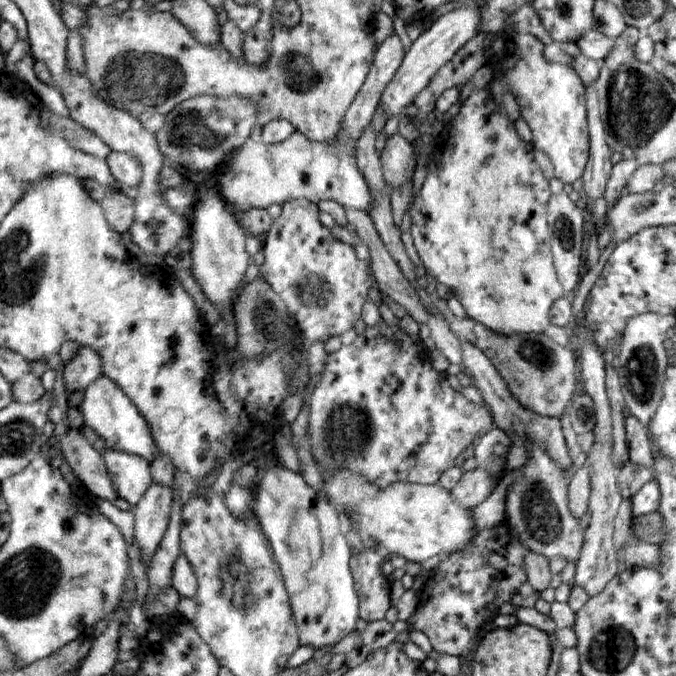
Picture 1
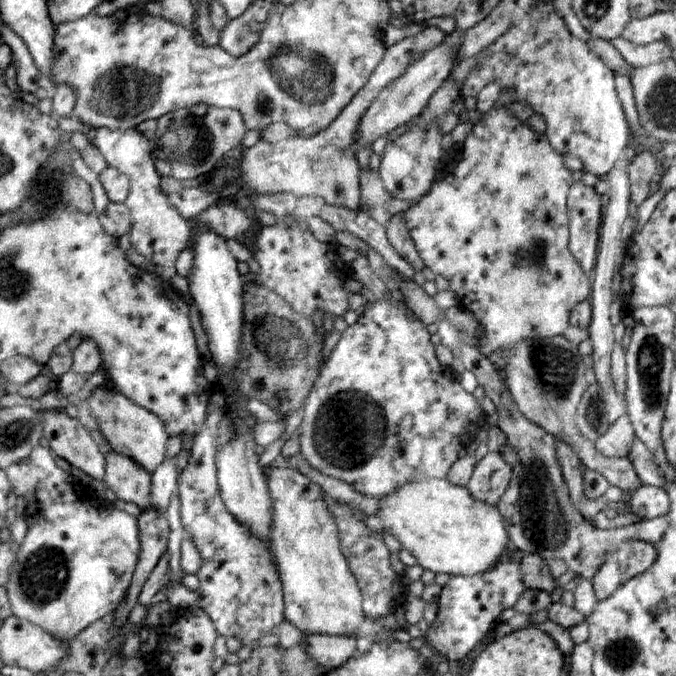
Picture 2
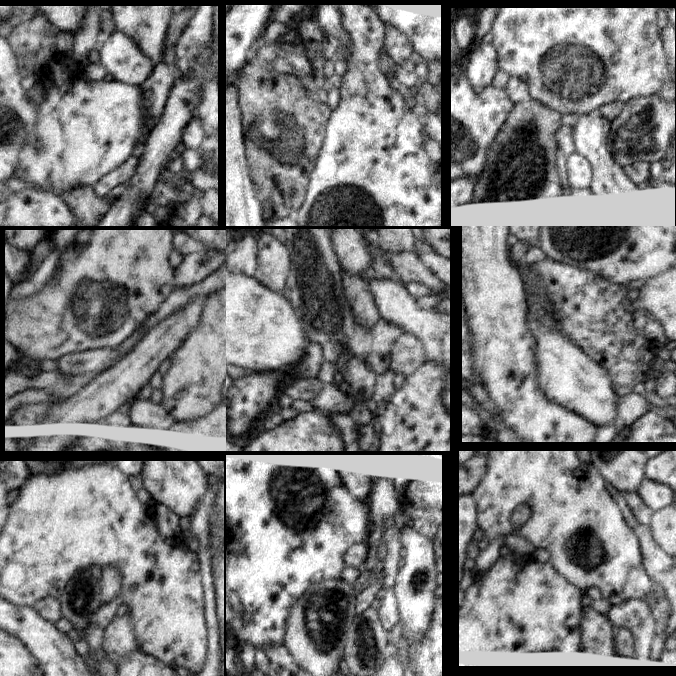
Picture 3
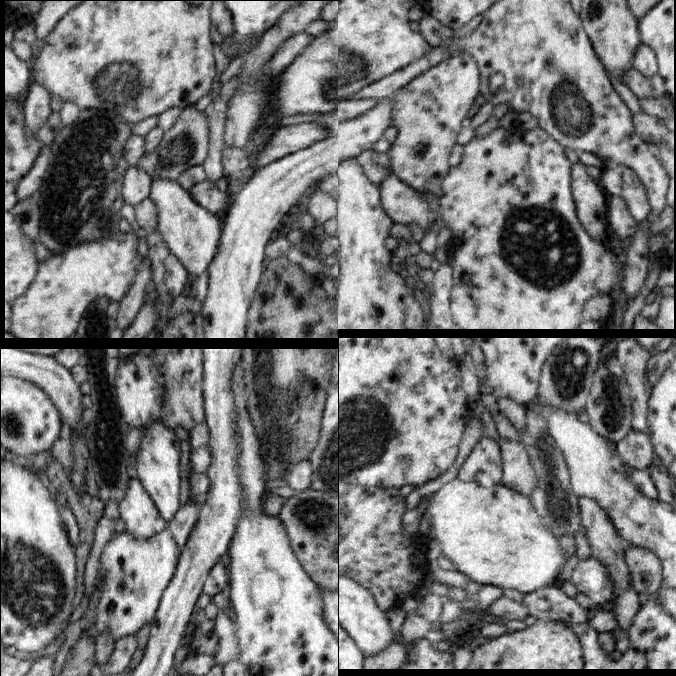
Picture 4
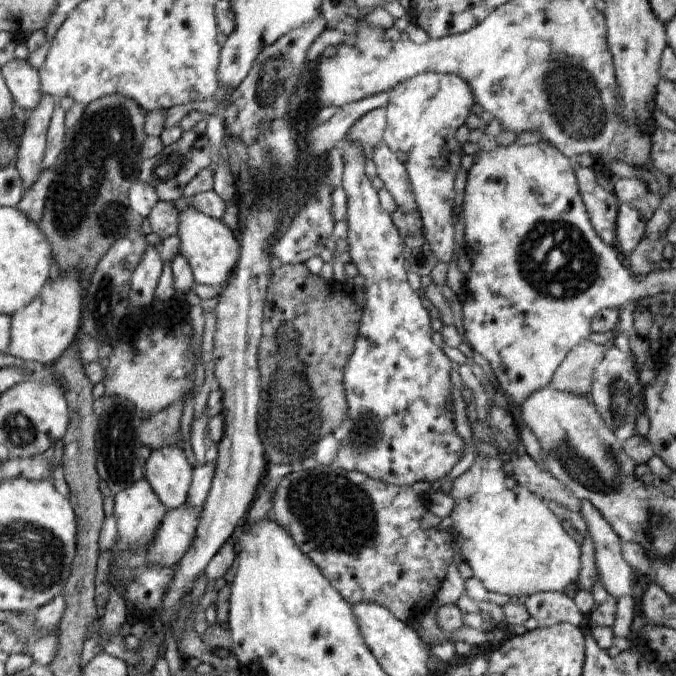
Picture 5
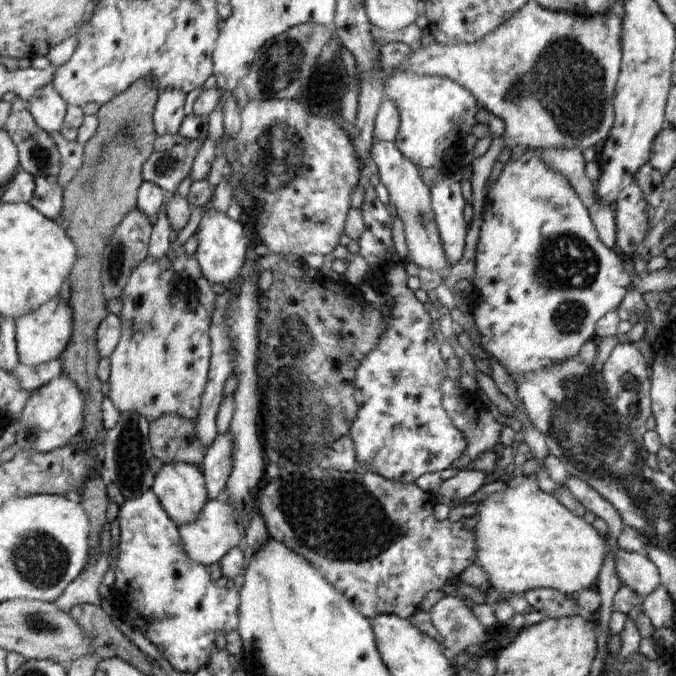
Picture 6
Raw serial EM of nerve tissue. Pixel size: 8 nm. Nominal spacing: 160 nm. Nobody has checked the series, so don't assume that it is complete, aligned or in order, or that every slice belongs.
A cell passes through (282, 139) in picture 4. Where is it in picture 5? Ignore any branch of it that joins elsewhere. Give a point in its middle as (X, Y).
(323, 139)

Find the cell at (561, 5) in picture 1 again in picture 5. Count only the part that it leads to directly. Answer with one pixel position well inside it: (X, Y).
(637, 39)

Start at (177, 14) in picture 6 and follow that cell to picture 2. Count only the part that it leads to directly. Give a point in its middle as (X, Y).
(129, 70)

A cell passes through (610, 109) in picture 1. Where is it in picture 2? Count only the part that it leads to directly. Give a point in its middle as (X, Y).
(673, 108)

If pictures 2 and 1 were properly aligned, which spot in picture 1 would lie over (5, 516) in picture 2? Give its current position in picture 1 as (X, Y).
(2, 520)

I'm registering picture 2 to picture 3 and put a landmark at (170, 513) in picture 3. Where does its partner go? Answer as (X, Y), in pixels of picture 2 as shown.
(168, 271)

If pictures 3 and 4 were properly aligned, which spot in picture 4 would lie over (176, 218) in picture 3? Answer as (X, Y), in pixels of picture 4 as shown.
(191, 668)

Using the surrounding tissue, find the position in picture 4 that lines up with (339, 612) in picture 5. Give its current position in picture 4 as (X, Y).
(332, 615)

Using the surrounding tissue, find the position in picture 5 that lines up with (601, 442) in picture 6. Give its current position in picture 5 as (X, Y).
(596, 447)

